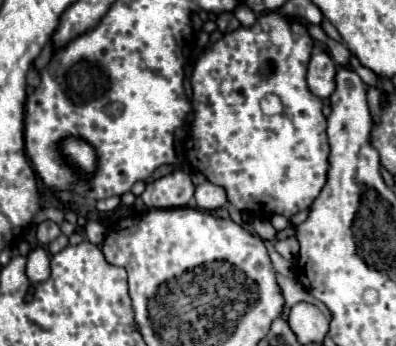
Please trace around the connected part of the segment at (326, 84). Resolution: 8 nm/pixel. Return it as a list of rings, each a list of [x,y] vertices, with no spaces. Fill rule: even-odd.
[[[316,52],[308,64],[308,88],[318,98],[328,98],[334,92],[336,64],[326,52]]]

